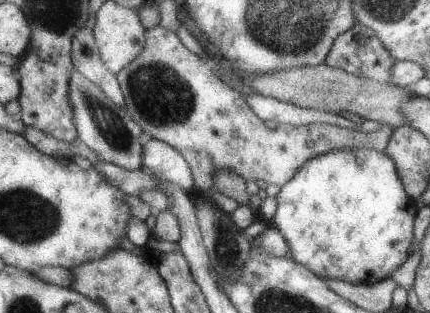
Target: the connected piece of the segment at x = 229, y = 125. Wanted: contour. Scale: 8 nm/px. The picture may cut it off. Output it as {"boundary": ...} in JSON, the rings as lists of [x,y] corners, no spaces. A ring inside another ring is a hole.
{"boundary":[[[159,26],[145,31],[144,48],[140,55],[115,74],[124,97],[126,112],[137,123],[139,129],[147,133],[150,138],[174,147],[188,163],[194,181],[193,193],[211,189],[214,185],[214,171],[220,171],[220,169],[230,169],[245,181],[262,180],[266,184],[282,186],[292,179],[292,175],[298,171],[302,163],[316,155],[322,155],[334,149],[362,147],[384,151],[390,140],[392,129],[387,124],[380,125],[380,129],[371,134],[324,123],[281,124],[275,129],[268,129],[262,119],[254,115],[241,95],[214,74],[208,64],[206,65],[197,55],[182,45],[174,31],[162,29]]]}

